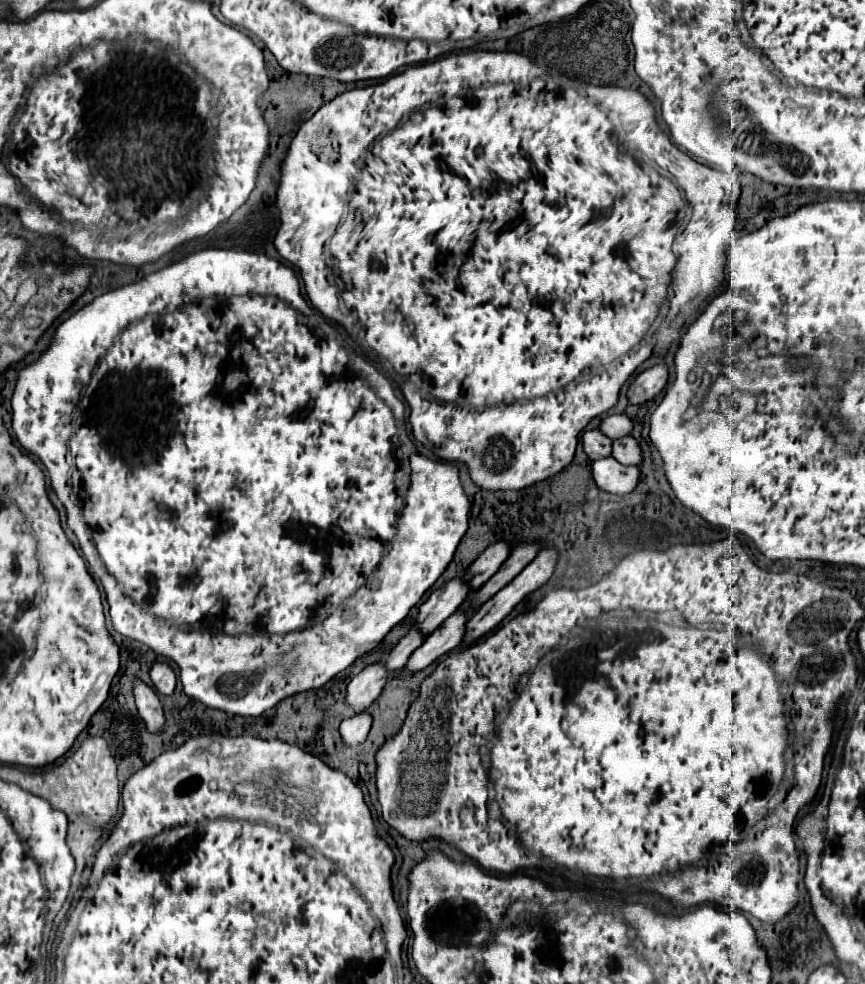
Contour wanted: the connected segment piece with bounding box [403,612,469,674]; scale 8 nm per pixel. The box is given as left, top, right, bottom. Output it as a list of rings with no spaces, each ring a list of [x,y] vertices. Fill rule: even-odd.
[[[455,612],[453,616],[449,616],[433,634],[429,634],[425,638],[425,642],[409,656],[409,662],[405,664],[405,672],[413,674],[419,672],[427,666],[431,666],[433,662],[437,662],[443,654],[455,650],[463,638],[465,632],[465,622],[469,620],[469,616]]]

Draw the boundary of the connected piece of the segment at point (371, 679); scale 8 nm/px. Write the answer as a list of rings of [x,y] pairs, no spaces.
[[[373,664],[363,668],[347,686],[347,694],[345,694],[345,704],[351,706],[355,712],[367,710],[377,696],[381,694],[383,686],[387,684],[387,670],[383,668],[383,664]]]

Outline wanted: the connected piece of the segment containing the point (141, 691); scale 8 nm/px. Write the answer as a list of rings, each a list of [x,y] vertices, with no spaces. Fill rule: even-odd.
[[[135,682],[133,686],[133,694],[135,694],[135,704],[139,710],[139,716],[143,718],[147,732],[157,736],[163,732],[165,728],[165,716],[163,716],[163,708],[159,702],[159,696],[155,694],[155,690],[151,690],[147,684],[143,682]]]

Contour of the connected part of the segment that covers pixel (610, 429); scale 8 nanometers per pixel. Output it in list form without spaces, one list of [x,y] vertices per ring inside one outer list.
[[[611,414],[611,416],[603,418],[599,424],[599,430],[605,432],[611,440],[627,436],[631,432],[631,428],[633,428],[633,424],[625,414]]]

